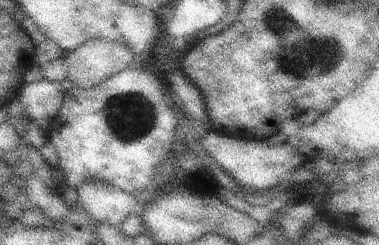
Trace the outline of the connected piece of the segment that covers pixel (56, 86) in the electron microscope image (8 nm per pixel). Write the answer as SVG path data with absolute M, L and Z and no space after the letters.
M42 79L25 83L18 99L32 122L50 133L50 122L56 118L65 96L60 82Z

